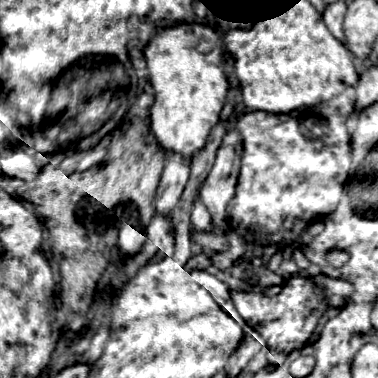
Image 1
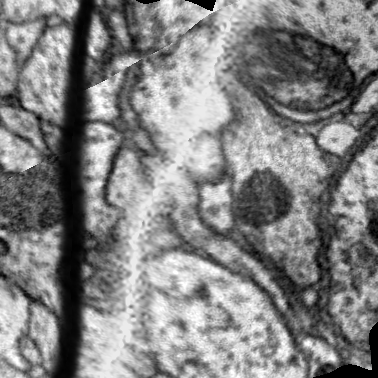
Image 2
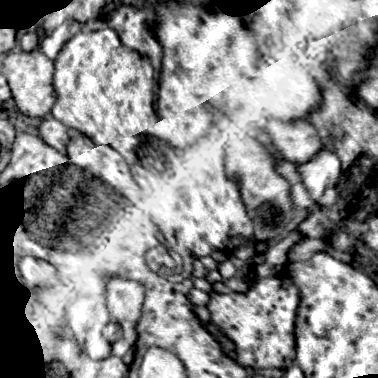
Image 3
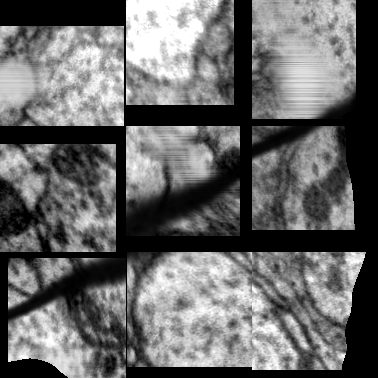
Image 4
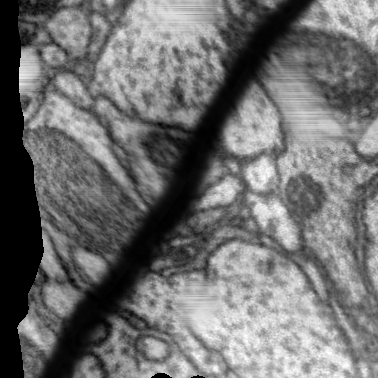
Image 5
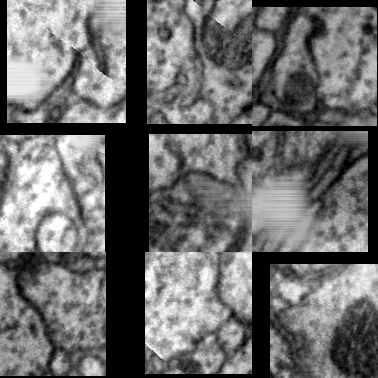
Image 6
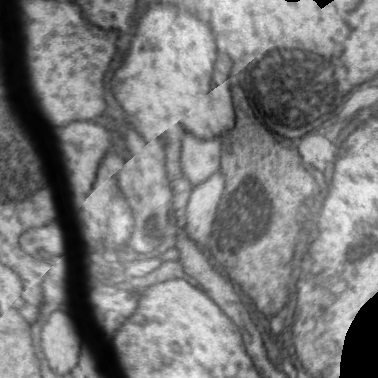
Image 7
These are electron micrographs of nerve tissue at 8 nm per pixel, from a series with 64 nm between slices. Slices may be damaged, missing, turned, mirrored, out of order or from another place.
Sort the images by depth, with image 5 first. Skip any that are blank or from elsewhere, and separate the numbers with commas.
5, 1, 2, 7, 3, 6, 4

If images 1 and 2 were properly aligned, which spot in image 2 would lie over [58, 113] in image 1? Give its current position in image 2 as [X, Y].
[332, 79]

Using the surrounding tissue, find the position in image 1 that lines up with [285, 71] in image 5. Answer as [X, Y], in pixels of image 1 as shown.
[127, 94]

